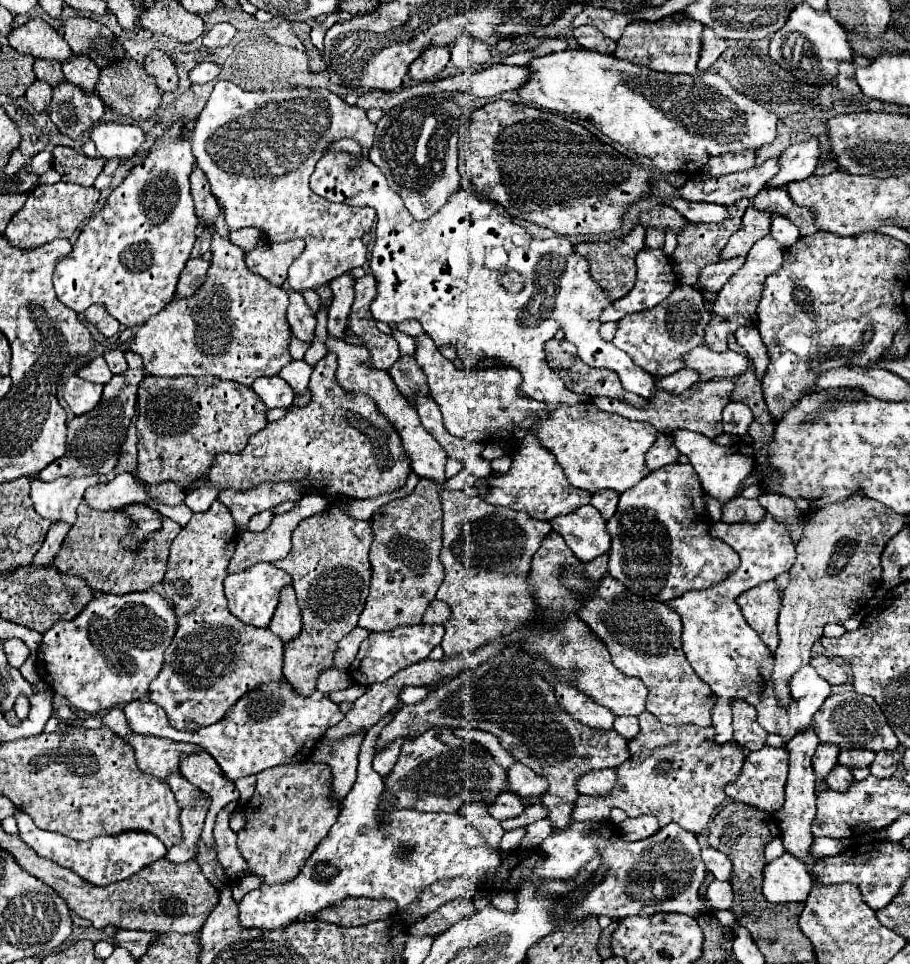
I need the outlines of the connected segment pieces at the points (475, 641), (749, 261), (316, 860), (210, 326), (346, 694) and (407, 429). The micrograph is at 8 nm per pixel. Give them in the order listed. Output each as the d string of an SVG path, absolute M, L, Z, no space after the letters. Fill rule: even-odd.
M462 490L442 492L444 500L444 544L440 552L440 560L444 564L444 582L436 592L438 600L444 600L452 608L452 618L444 624L446 634L442 640L444 656L468 654L474 652L478 646L496 640L504 634L514 632L520 624L530 624L534 620L534 602L532 594L528 592L526 574L530 570L530 562L534 552L540 548L540 540L552 530L550 522L534 520L526 512L516 512L510 508L492 506L478 496L468 496Z
M768 234L762 240L758 240L750 252L746 254L744 266L730 276L730 280L722 286L722 290L716 294L714 304L710 306L712 320L708 322L708 328L704 328L704 346L714 352L726 352L728 350L728 338L736 334L742 326L756 326L756 308L764 290L766 278L776 272L782 266L782 246Z
M390 712L370 728L362 742L358 756L358 778L352 792L342 802L336 824L328 836L318 844L314 856L302 868L300 876L286 884L262 884L258 890L248 892L238 902L238 918L242 928L276 930L288 928L288 924L316 916L316 912L340 904L350 896L368 898L392 898L398 902L398 918L408 920L404 926L416 922L410 914L410 904L418 902L422 892L440 880L452 880L456 876L468 876L482 880L496 872L498 852L492 852L478 836L476 828L462 814L422 814L416 810L392 812L384 824L376 822L376 810L382 794L382 776L372 770L372 758L376 740L382 729L392 721ZM404 844L410 848L410 858L396 858L396 848Z
M212 236L212 258L206 282L196 290L196 296L172 300L156 316L140 326L130 350L144 358L144 368L152 376L216 376L220 380L234 380L252 386L260 376L278 376L280 370L292 362L290 356L290 326L286 322L284 290L272 286L266 278L254 274L246 266L246 252L228 236Z
M352 684L352 686L346 688L346 690L330 692L328 698L330 698L332 702L338 702L338 704L340 704L340 702L354 702L364 693L364 689L366 689L366 687L362 686L362 684Z
M326 336L326 348L328 352L336 352L338 356L338 368L336 368L336 382L348 390L348 392L362 392L362 394L368 394L380 414L384 414L384 418L388 418L392 422L392 426L396 428L396 432L400 434L402 438L402 446L410 458L410 466L412 470L420 476L420 478L430 478L430 480L436 480L436 482L444 482L444 464L446 464L446 452L444 448L440 448L440 444L436 444L436 440L432 440L432 436L428 436L428 432L424 432L424 426L418 418L418 412L416 408L400 394L400 390L396 388L394 380L388 376L386 370L376 370L370 362L372 362L372 356L368 352L368 348L364 346L352 346L340 338L334 338L334 336Z

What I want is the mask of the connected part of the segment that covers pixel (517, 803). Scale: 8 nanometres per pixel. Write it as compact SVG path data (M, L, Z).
M502 792L496 798L496 802L488 808L490 816L494 816L500 822L506 820L506 818L514 818L514 816L522 814L522 810L524 810L524 804L518 798L518 794L514 794L514 792Z

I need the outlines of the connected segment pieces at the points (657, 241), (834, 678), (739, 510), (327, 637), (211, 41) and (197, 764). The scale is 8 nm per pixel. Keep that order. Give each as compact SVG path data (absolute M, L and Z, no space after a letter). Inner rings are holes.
M646 228L646 246L648 248L662 248L664 246L664 232L656 228Z
M814 654L810 664L816 668L818 676L828 680L830 684L844 684L848 680L848 674L844 672L844 668L838 662L834 662L832 658L826 658L822 654Z
M736 496L734 500L726 502L722 508L722 520L728 524L738 524L738 522L760 522L766 516L766 508L760 506L758 500L746 500L742 496Z
M330 504L322 514L310 516L296 526L290 554L276 562L278 568L292 576L304 618L302 634L284 644L284 676L304 696L312 696L318 674L324 668L332 668L336 644L358 624L370 584L370 544L370 522L348 518L336 504Z
M216 24L212 26L206 36L204 36L204 46L206 48L220 48L226 46L236 34L236 28L232 24Z
M200 752L200 754L192 754L192 756L184 758L182 766L180 766L180 772L186 780L196 784L200 790L210 794L210 798L212 798L212 806L208 810L206 824L204 824L204 830L202 830L202 840L210 848L214 848L212 828L214 828L214 822L216 822L216 814L226 804L238 800L240 792L234 786L234 782L228 780L224 776L224 772L220 772L216 760L212 760L212 756L208 756L208 752Z

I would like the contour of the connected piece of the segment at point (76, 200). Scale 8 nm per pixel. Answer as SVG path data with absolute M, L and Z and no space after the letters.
M38 184L32 192L28 192L28 200L20 212L10 220L4 236L10 244L20 250L32 250L42 244L48 244L58 238L72 238L82 222L86 222L98 204L100 192L96 188L84 188L80 184Z

